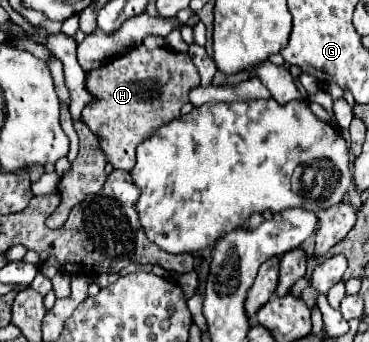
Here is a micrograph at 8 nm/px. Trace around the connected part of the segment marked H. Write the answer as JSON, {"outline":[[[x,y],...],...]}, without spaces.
{"outline":[[[144,45],[134,47],[120,59],[86,73],[86,89],[96,93],[96,105],[82,113],[82,121],[98,137],[106,161],[114,169],[130,171],[136,163],[136,147],[152,137],[162,125],[180,117],[180,107],[188,103],[188,89],[200,83],[198,69],[184,53],[168,49],[148,51]]]}

